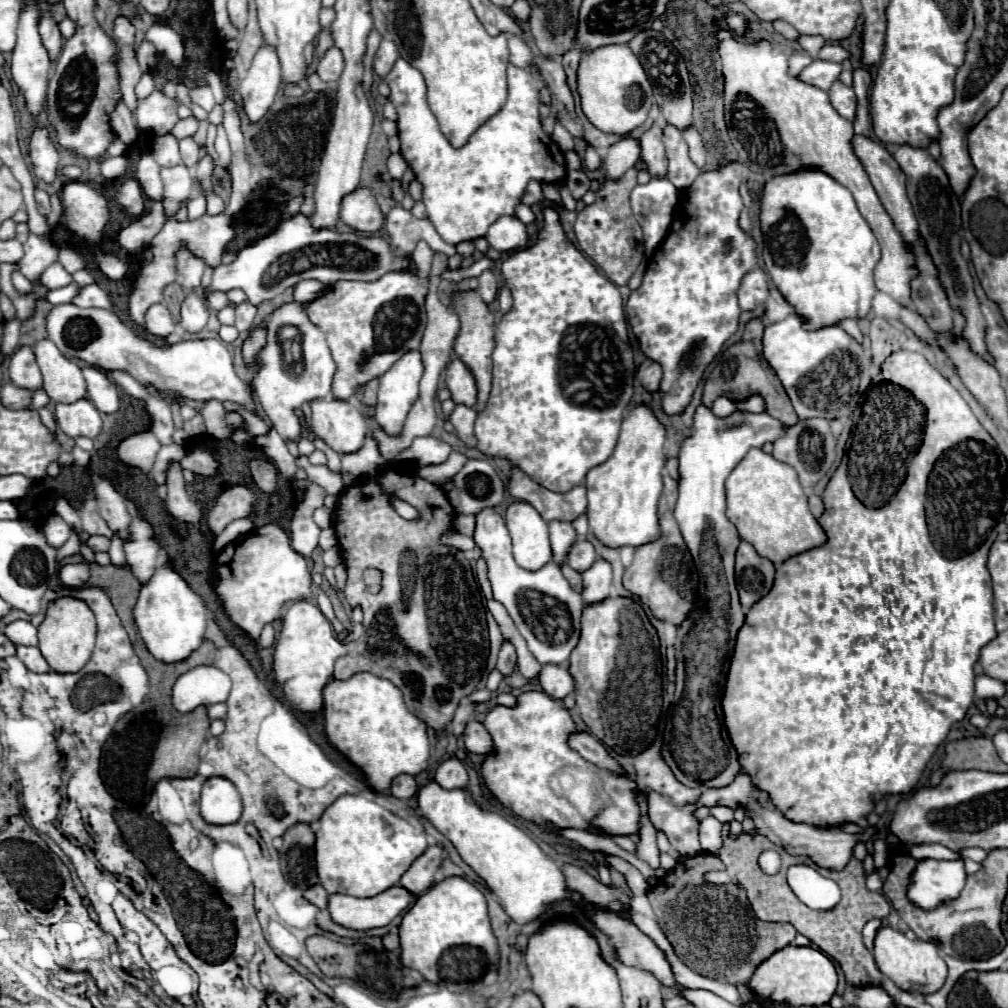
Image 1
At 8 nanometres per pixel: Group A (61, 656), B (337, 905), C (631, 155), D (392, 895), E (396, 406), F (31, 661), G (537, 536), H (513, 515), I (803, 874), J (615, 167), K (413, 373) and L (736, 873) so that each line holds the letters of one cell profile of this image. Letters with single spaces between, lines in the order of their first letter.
A
B D
C J
E K
F
G H
I
L

